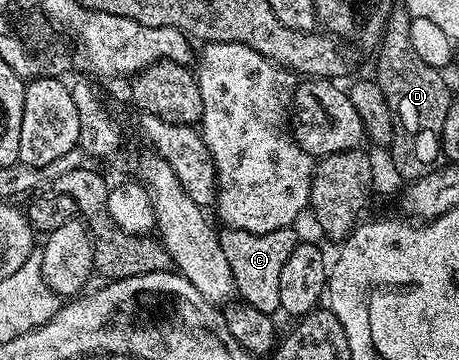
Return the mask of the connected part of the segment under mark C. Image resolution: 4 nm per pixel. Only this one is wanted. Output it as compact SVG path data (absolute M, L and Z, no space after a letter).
M224 228L219 231L218 240L222 244L224 259L230 263L232 285L237 295L241 294L247 305L258 308L258 312L275 315L280 310L278 296L278 276L290 252L294 252L298 241L295 229L275 230L265 234L251 234L245 230Z

